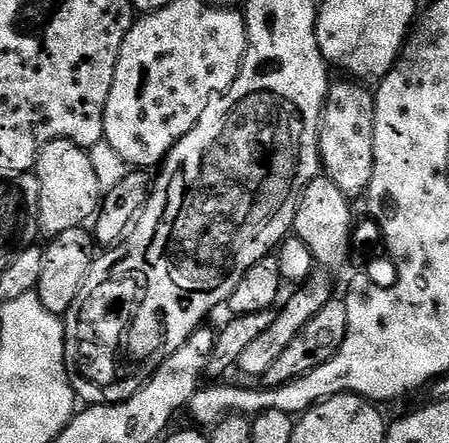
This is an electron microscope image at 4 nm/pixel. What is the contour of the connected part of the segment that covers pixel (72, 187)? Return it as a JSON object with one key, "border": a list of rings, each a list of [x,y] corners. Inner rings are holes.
{"border":[[[55,140],[47,144],[37,157],[35,177],[37,224],[40,233],[45,234],[46,239],[59,236],[71,228],[82,228],[96,215],[103,191],[99,184],[99,176],[95,176],[95,164],[91,164],[88,149],[67,140]]]}

